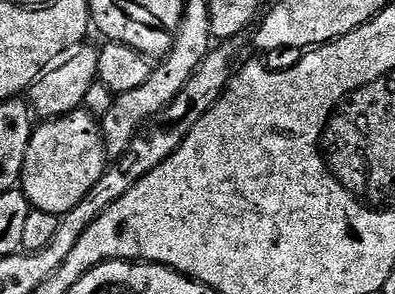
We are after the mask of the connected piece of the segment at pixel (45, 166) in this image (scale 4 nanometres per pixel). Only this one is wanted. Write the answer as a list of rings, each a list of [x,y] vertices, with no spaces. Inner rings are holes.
[[[86,108],[73,110],[63,118],[52,118],[35,125],[28,144],[28,156],[24,156],[20,183],[21,192],[33,209],[59,216],[67,214],[72,208],[76,208],[76,204],[80,204],[80,200],[84,200],[84,196],[88,196],[88,192],[92,192],[92,188],[106,173],[108,159],[102,139],[102,127],[99,119],[93,118],[88,111]]]

